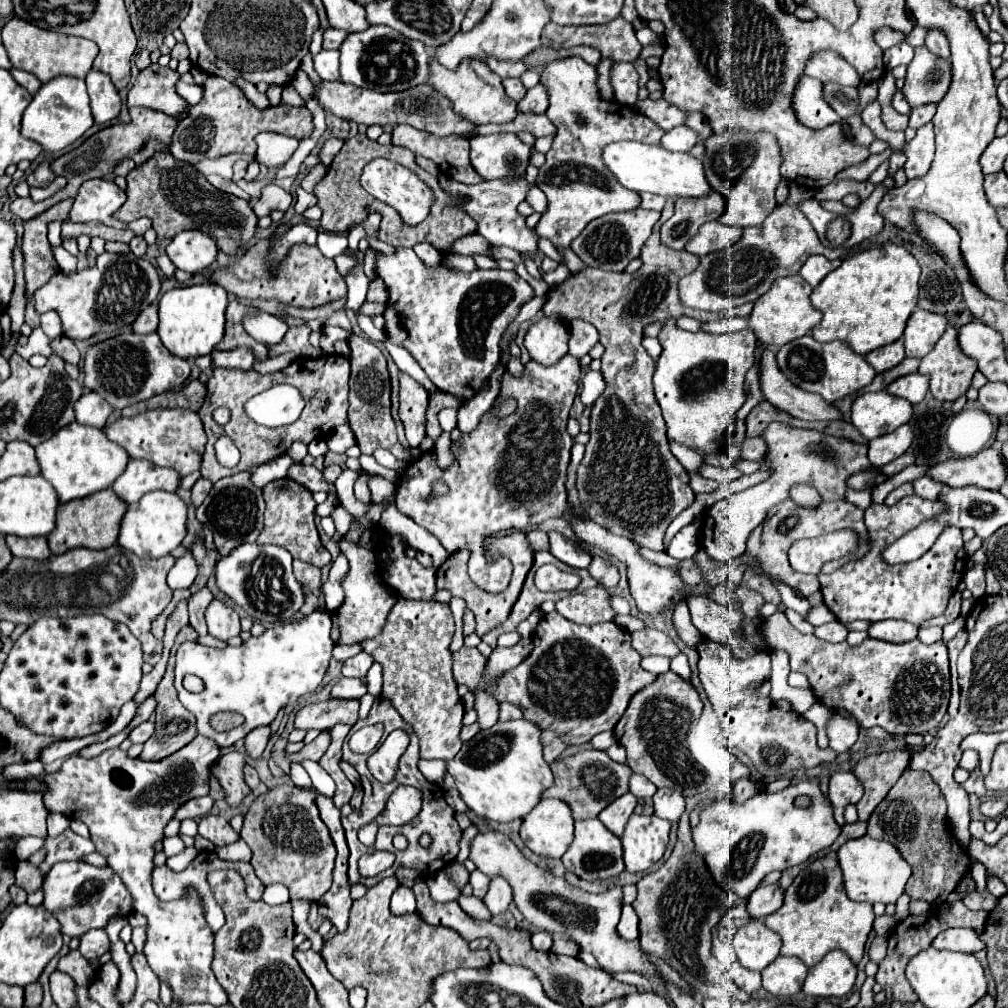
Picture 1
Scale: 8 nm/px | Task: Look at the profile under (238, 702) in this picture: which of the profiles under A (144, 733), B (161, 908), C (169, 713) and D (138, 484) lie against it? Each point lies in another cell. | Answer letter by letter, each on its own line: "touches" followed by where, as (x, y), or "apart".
A: apart
B: touches (210, 739)
C: touches (176, 688)
D: apart

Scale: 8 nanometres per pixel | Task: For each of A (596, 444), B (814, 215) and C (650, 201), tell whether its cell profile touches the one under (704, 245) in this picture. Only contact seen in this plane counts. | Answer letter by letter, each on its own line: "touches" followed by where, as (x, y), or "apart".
A: touches (691, 253)
B: apart
C: apart

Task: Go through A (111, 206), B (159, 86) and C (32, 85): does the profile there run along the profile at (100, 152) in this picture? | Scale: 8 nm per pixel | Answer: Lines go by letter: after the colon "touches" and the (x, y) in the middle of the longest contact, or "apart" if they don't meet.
A: touches (90, 179)
B: touches (153, 109)
C: apart

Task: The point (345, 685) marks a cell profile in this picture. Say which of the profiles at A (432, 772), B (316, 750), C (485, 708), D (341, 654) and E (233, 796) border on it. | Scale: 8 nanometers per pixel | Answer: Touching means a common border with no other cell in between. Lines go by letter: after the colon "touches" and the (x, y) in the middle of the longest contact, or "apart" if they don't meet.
A: apart
B: apart
C: apart
D: apart
E: apart

